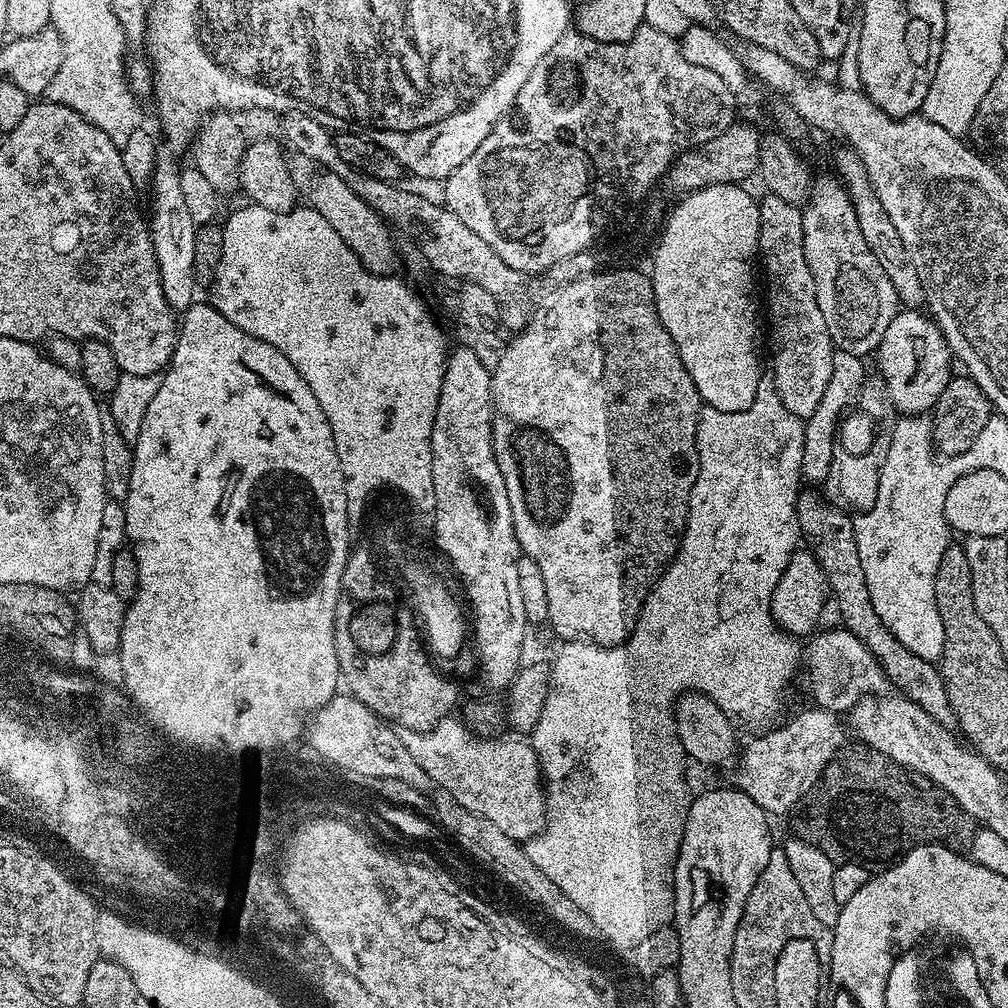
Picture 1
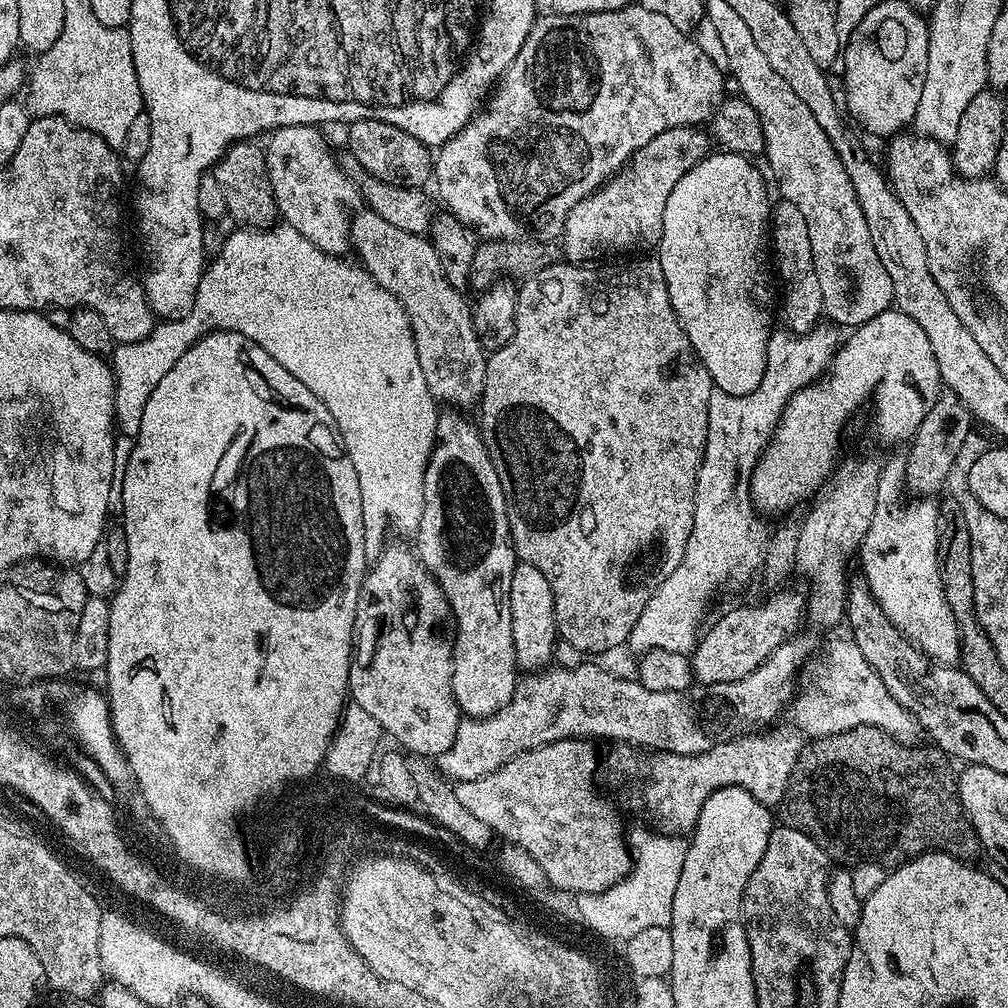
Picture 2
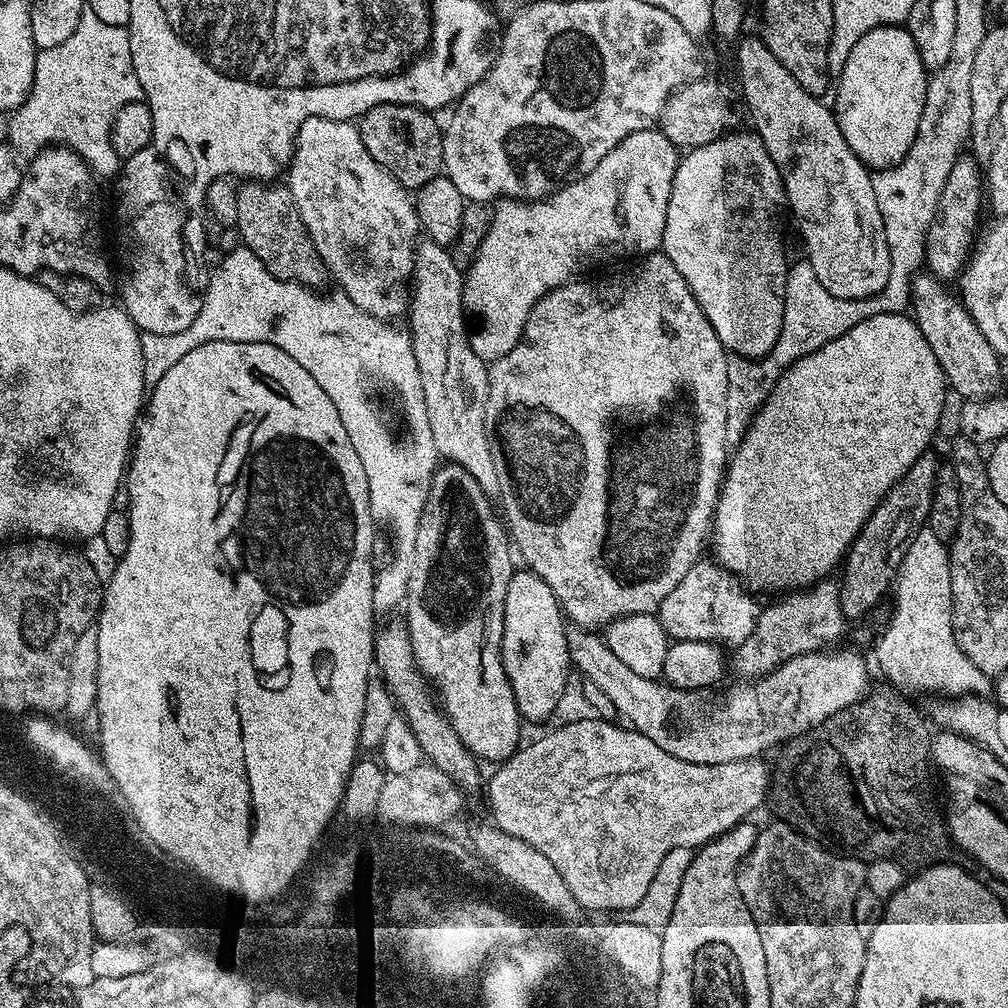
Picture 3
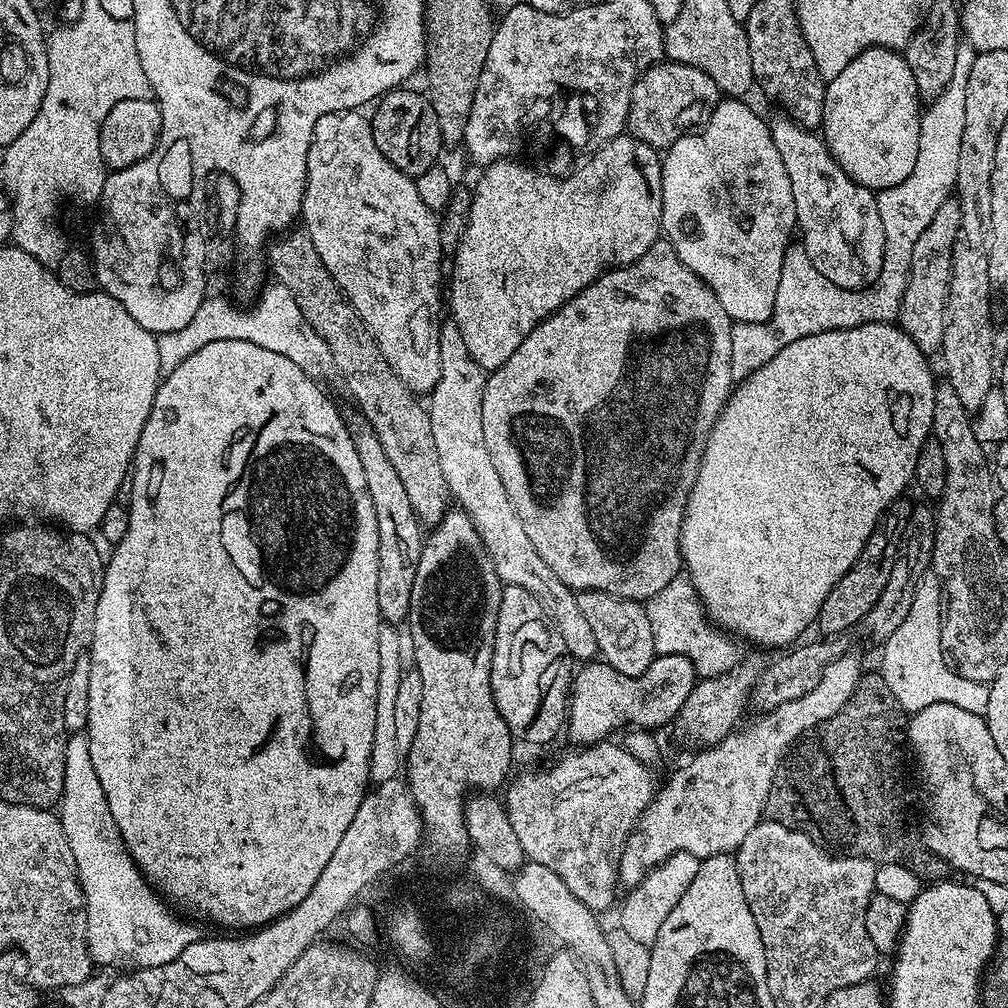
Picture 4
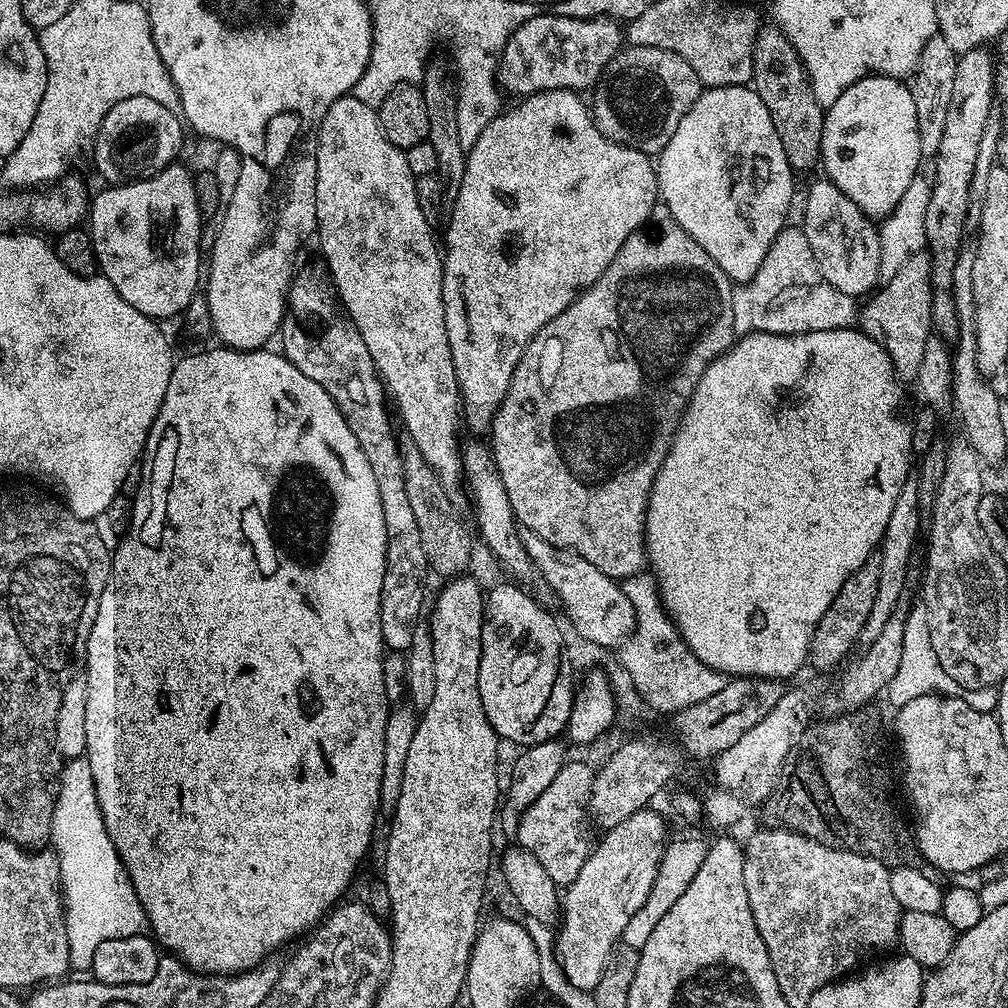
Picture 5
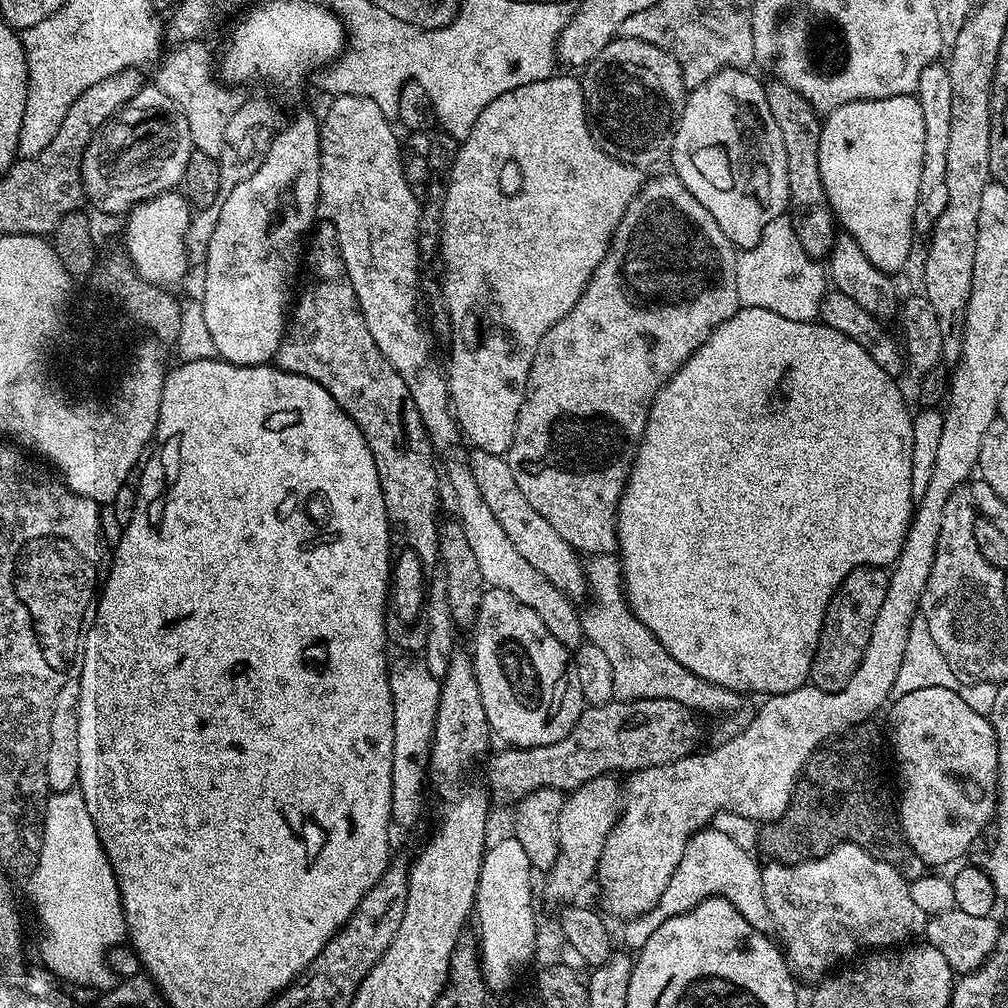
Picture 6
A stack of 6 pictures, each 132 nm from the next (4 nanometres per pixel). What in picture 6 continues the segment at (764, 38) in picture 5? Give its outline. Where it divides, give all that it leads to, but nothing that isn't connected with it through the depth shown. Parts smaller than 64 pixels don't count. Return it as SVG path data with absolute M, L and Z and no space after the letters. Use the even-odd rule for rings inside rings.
M772 78L764 84L766 102L770 102L770 114L778 122L782 133L782 146L786 146L786 186L788 207L786 215L792 221L794 234L802 242L802 250L811 260L823 261L832 255L832 247L838 235L836 216L832 213L830 198L826 198L826 186L822 186L822 170L818 170L818 142L820 141L821 113L817 112L802 94L786 82Z

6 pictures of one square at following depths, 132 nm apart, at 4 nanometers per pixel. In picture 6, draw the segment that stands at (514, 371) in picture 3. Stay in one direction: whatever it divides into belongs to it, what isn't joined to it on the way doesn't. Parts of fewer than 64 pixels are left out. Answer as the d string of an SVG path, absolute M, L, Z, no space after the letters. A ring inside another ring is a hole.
M667 175L656 176L653 180L651 177L630 202L626 214L622 214L622 222L612 236L610 246L606 250L606 258L598 262L586 290L582 290L582 298L574 302L566 318L562 318L557 324L550 326L550 330L546 330L534 354L534 362L530 366L528 389L524 395L524 405L518 414L514 442L510 442L506 453L510 471L514 473L514 482L518 482L518 490L522 490L526 502L530 502L530 506L534 506L534 510L538 510L538 514L542 514L542 518L546 518L546 522L550 522L550 526L554 526L554 530L558 530L558 534L562 534L562 538L566 538L566 542L570 542L570 546L575 548L577 553L588 552L589 557L607 556L617 551L616 511L636 452L644 437L648 415L658 390L692 357L698 346L708 341L710 334L718 326L722 326L722 322L729 320L742 307L738 298L736 277L737 249L730 242L730 238L722 234L722 226L714 222L714 214L710 214L710 210L706 210L706 206L702 206L698 198L690 194L690 190L686 190L686 186L677 176Z

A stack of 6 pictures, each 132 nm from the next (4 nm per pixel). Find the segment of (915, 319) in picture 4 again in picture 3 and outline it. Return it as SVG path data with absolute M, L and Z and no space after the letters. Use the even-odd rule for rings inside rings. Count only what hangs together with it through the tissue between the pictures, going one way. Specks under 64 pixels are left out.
M971 154L960 155L946 177L946 186L942 186L942 198L938 198L936 217L928 231L928 240L924 243L924 264L927 271L941 282L955 281L968 261L974 243L974 228L980 220L980 203L985 203L986 200L985 184L981 165L977 164L976 157Z

